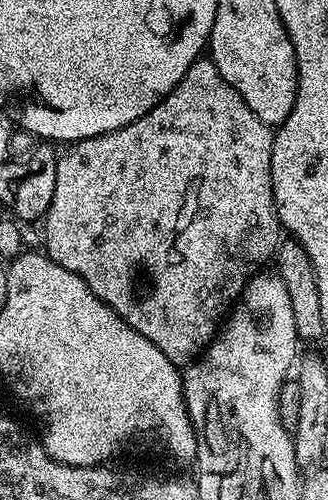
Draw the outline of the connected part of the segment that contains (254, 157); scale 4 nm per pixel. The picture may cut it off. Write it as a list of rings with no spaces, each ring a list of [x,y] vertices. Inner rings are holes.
[[[200,57],[181,77],[181,81],[172,91],[161,99],[145,117],[137,117],[129,125],[121,129],[113,129],[104,135],[94,135],[88,139],[78,140],[66,148],[67,151],[58,156],[57,185],[53,188],[53,201],[49,205],[42,220],[43,243],[45,254],[61,269],[69,269],[69,273],[77,273],[89,289],[105,305],[109,305],[127,324],[141,337],[153,341],[169,361],[176,365],[190,365],[211,346],[221,324],[228,318],[238,298],[247,287],[247,283],[260,270],[262,263],[272,262],[281,242],[281,224],[275,208],[273,185],[271,184],[271,140],[272,128],[245,105],[241,93],[221,77],[217,65],[210,58]]]

